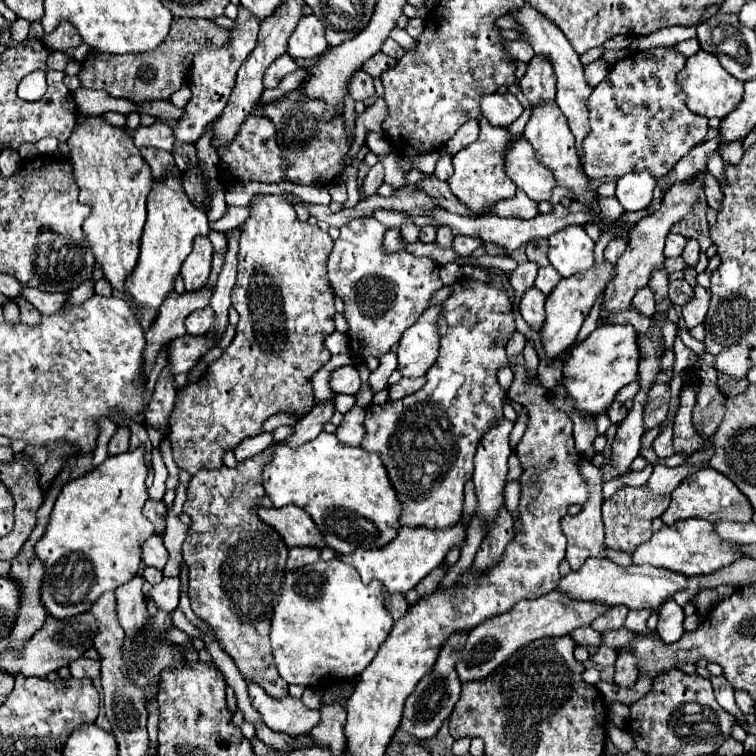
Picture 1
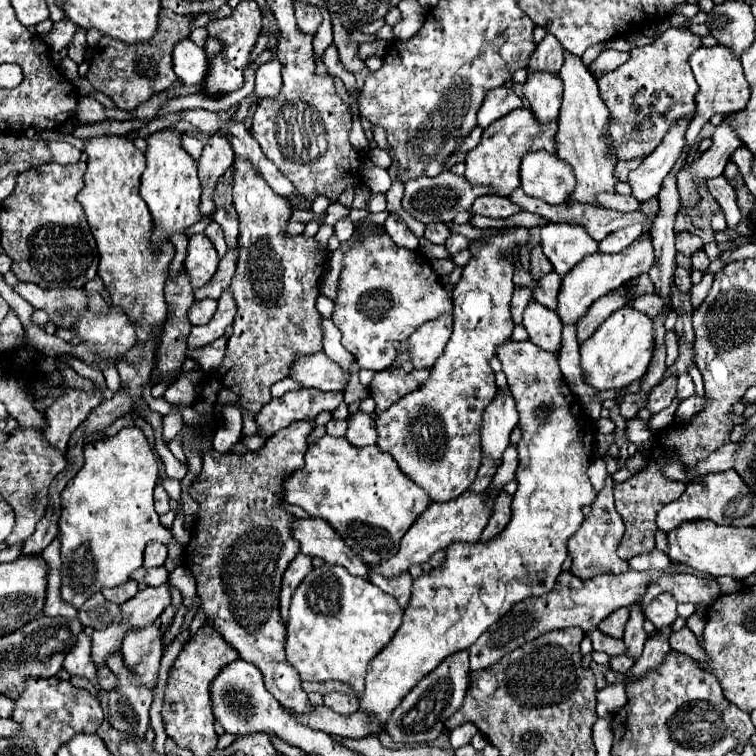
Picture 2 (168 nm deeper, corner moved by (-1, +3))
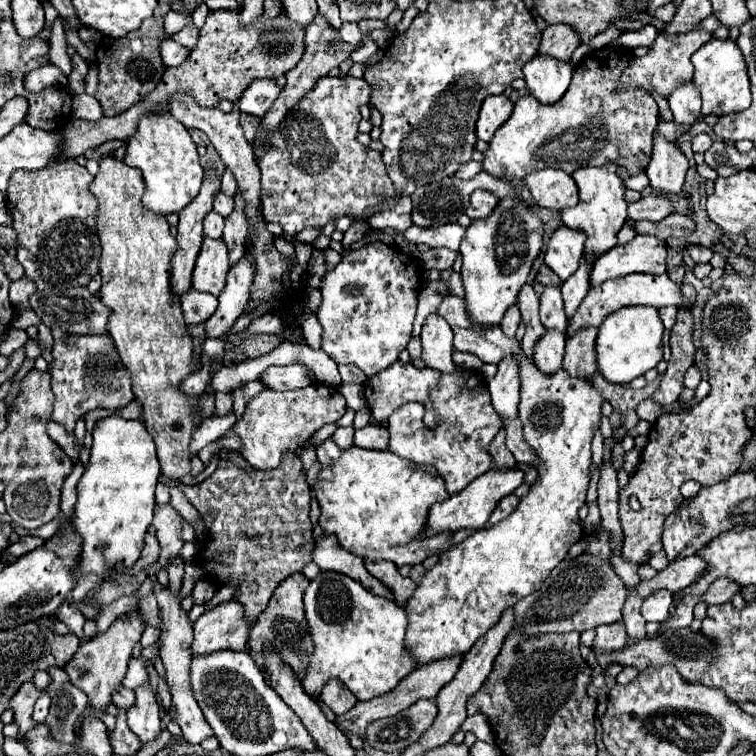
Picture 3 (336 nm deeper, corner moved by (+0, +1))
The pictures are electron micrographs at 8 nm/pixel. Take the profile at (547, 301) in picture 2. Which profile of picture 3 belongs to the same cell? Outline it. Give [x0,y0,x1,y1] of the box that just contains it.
[541,287,567,331]

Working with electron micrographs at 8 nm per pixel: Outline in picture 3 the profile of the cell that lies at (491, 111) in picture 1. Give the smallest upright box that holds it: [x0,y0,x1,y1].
[477,95,513,141]

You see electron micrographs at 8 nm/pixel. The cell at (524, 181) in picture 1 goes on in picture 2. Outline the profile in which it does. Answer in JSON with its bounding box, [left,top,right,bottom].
[520,153,574,205]

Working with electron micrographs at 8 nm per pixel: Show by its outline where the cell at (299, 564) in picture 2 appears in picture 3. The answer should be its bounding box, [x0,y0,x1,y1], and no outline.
[249,573,313,683]

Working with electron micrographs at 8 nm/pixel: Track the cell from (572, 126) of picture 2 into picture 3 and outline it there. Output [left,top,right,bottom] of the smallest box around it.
[561,163,627,267]

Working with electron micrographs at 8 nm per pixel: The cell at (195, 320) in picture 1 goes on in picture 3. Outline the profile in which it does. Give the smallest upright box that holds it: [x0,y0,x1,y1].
[181,289,219,325]

